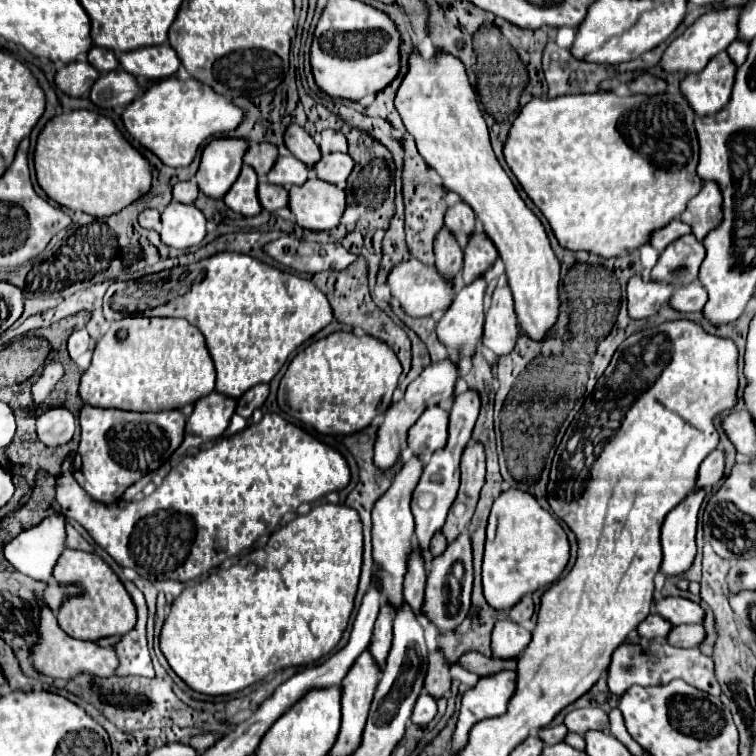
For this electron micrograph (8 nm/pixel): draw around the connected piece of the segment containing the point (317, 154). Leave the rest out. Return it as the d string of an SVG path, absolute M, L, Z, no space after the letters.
M289 126L285 132L285 144L289 152L307 166L315 166L321 160L321 150L309 136L309 132L301 126Z

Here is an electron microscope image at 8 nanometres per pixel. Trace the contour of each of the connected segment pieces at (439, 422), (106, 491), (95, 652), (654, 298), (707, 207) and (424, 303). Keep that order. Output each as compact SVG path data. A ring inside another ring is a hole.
M445 406L427 408L421 418L409 428L407 446L415 456L435 454L447 446L447 410Z
M85 404L79 412L81 442L73 462L75 480L93 500L103 504L117 502L131 484L157 470L163 462L161 458L171 458L183 442L185 422L187 418L181 410L125 412Z
M43 606L39 632L41 632L41 642L33 650L33 662L35 662L35 668L45 672L47 676L73 678L75 672L83 672L83 670L89 670L89 672L95 672L95 674L103 674L103 676L115 674L117 658L115 658L113 647L101 647L95 642L83 642L83 640L71 638L69 634L65 634L61 630L61 626L55 620L55 614L47 606Z
M633 276L627 282L627 300L631 318L649 318L663 304L669 302L673 294L673 286L657 280L643 280L641 276Z
M705 182L703 190L689 200L681 222L691 226L693 236L701 242L711 230L723 222L723 196L717 182Z
M411 258L407 262L397 264L391 270L387 284L391 288L393 298L397 298L401 302L403 310L415 318L429 316L435 310L447 310L447 306L451 306L451 300L455 294L455 284L451 280L447 280L443 274L439 274L435 266L427 266L427 264L419 262L417 258Z

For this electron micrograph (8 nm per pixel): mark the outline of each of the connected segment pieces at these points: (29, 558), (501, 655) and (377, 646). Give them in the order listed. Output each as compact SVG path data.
M53 514L47 516L45 520L41 520L37 526L23 530L19 536L15 536L7 546L5 546L5 558L11 562L11 566L15 570L19 570L25 576L31 576L35 580L41 582L49 582L53 578L53 568L57 564L57 560L61 558L67 540L67 532L65 532L65 520L61 514Z
M501 620L493 628L493 640L491 640L493 656L499 660L513 660L527 648L529 640L531 640L529 630L511 620Z
M381 606L377 622L375 622L375 630L373 630L373 638L369 644L369 652L375 658L377 666L383 668L383 664L387 662L387 654L391 650L391 626L393 626L393 614L389 606Z

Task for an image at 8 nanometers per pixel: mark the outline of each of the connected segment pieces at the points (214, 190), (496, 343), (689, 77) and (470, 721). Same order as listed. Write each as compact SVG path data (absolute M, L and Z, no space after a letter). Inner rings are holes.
M219 138L219 140L209 142L201 154L201 164L199 164L199 170L195 174L199 190L209 198L215 198L215 200L223 198L241 172L241 158L243 158L245 150L247 150L245 140L223 140L223 138Z
M509 284L497 286L485 316L483 344L489 350L493 350L497 356L505 356L513 350L517 334L519 334L519 328L513 312L513 296L509 290Z
M727 52L713 56L701 72L687 72L681 80L681 92L691 100L691 108L699 116L715 114L731 98L731 86L737 64Z
M499 670L487 678L481 678L477 686L463 694L459 720L453 734L453 752L465 746L469 730L475 722L507 712L507 704L515 692L515 680L517 676L513 670Z

